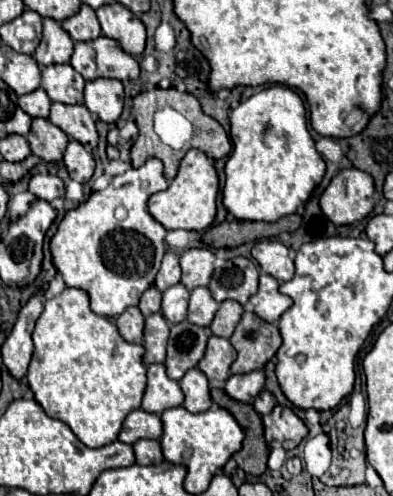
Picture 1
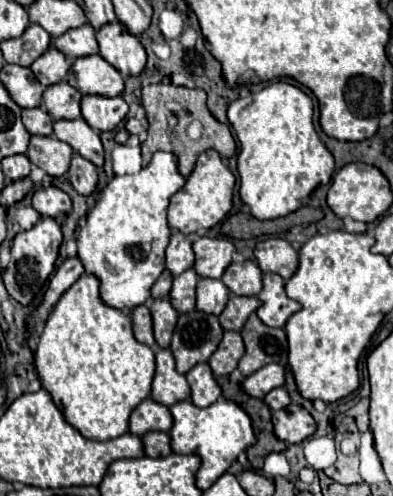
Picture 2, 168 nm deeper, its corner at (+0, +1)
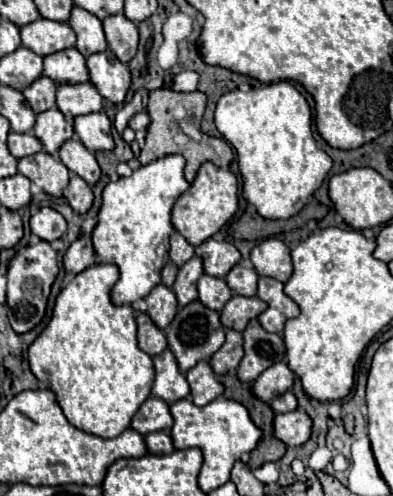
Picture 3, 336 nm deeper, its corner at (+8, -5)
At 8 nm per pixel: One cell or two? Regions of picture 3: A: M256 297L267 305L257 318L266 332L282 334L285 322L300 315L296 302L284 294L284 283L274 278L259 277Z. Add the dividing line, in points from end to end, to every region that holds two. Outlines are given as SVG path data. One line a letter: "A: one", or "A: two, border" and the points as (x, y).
A: one

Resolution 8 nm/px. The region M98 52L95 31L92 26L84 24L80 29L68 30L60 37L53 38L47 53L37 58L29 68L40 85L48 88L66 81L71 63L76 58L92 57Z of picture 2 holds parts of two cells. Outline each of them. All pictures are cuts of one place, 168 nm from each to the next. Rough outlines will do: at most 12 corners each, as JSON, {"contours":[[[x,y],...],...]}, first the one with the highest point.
{"contours":[[[88,24],[53,38],[52,45],[72,62],[99,52]],[[51,44],[29,68],[48,88],[66,81],[72,61]]]}

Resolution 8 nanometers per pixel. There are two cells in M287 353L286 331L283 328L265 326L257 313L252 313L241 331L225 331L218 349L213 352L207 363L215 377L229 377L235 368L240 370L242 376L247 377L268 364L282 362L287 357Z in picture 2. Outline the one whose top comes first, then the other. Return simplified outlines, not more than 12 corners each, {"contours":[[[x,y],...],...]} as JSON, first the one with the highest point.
{"contours":[[[252,313],[240,334],[247,377],[287,357],[283,328],[265,326]],[[225,331],[207,360],[215,377],[229,377],[245,354],[240,331]]]}

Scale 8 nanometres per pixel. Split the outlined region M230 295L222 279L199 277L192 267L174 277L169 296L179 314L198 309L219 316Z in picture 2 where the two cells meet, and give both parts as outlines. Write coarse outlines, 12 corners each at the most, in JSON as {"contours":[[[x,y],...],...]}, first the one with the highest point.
{"contours":[[[199,275],[174,277],[169,296],[179,314],[195,309]],[[199,277],[195,309],[219,316],[230,289],[222,279]]]}

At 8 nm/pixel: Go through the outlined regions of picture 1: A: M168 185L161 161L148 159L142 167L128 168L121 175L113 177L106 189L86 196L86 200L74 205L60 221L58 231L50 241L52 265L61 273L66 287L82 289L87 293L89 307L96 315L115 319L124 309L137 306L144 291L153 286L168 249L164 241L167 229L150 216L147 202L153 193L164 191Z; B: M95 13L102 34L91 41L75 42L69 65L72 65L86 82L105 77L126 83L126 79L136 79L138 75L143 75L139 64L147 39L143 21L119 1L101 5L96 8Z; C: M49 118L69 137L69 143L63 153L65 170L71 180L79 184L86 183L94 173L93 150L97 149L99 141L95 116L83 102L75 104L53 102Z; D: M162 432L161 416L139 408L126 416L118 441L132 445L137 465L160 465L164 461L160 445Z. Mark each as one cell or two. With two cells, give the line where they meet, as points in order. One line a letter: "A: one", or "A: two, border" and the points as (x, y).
A: one
B: two, border (102, 34), (115, 38), (125, 50), (139, 58)
C: two, border (69, 140), (72, 138), (78, 140), (92, 152)
D: two, border (159, 440), (140, 438), (132, 445)

